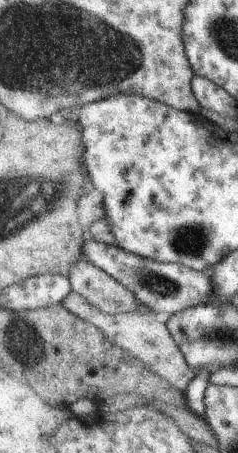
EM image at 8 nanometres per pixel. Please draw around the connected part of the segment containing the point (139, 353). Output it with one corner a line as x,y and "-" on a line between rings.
71,290
62,305
65,306
66,310
77,314
79,318
85,319
86,322
99,326
111,342
117,343
123,350
127,350
131,355
134,355
135,358
141,359
143,363
152,367
153,371
157,371
162,378
168,379
169,383
179,388
183,393
196,376
194,369
187,363
180,344
176,342
172,332
169,331
166,317
159,313
149,311
149,313
109,314
92,304
84,295
75,290

